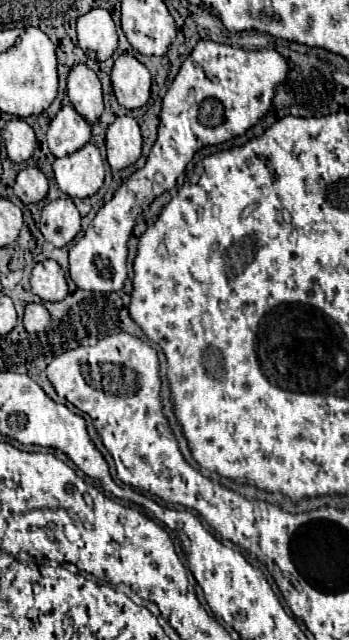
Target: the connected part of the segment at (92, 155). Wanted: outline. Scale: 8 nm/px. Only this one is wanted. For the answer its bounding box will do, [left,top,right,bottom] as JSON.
[54,144,104,198]

